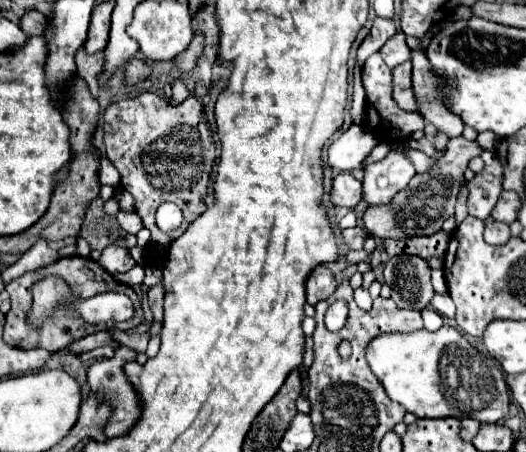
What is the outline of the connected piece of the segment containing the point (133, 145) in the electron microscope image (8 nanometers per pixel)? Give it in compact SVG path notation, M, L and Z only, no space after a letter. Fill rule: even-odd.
M146 91L134 99L108 105L104 111L104 145L106 157L120 171L120 187L134 197L136 213L144 227L152 231L144 263L158 263L172 241L208 209L204 197L208 195L208 181L216 161L216 143L206 115L202 109L152 109L152 93ZM164 201L176 203L184 213L184 221L174 233L162 233L154 221L154 213Z

